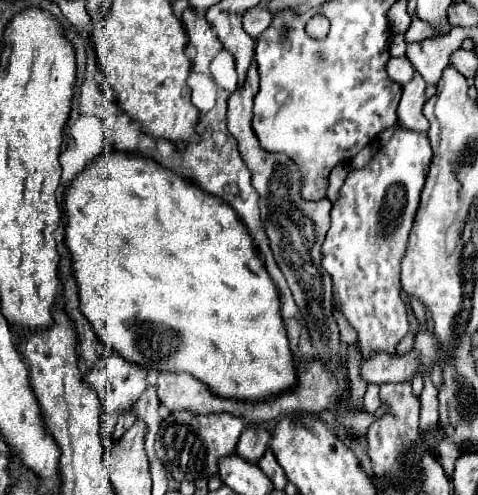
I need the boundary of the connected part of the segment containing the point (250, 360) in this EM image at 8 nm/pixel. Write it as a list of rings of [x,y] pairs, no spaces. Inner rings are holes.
[[[106,147],[104,153],[100,153],[90,165],[86,165],[72,179],[70,187],[64,193],[64,209],[68,215],[64,241],[72,257],[72,271],[78,285],[80,311],[90,321],[96,335],[106,345],[110,345],[116,353],[124,355],[124,359],[128,359],[130,363],[142,365],[144,369],[190,373],[192,377],[208,385],[212,393],[220,397],[228,397],[228,399],[264,399],[264,395],[272,395],[272,391],[284,391],[284,387],[292,385],[292,379],[296,379],[296,375],[292,375],[292,367],[296,367],[296,363],[288,347],[288,337],[286,337],[284,321],[280,315],[278,289],[272,283],[268,271],[264,271],[264,265],[256,255],[252,237],[248,235],[248,229],[244,227],[244,223],[240,223],[232,207],[228,207],[216,195],[202,191],[198,185],[184,179],[182,175],[162,167],[152,157],[124,153],[124,151]]]

